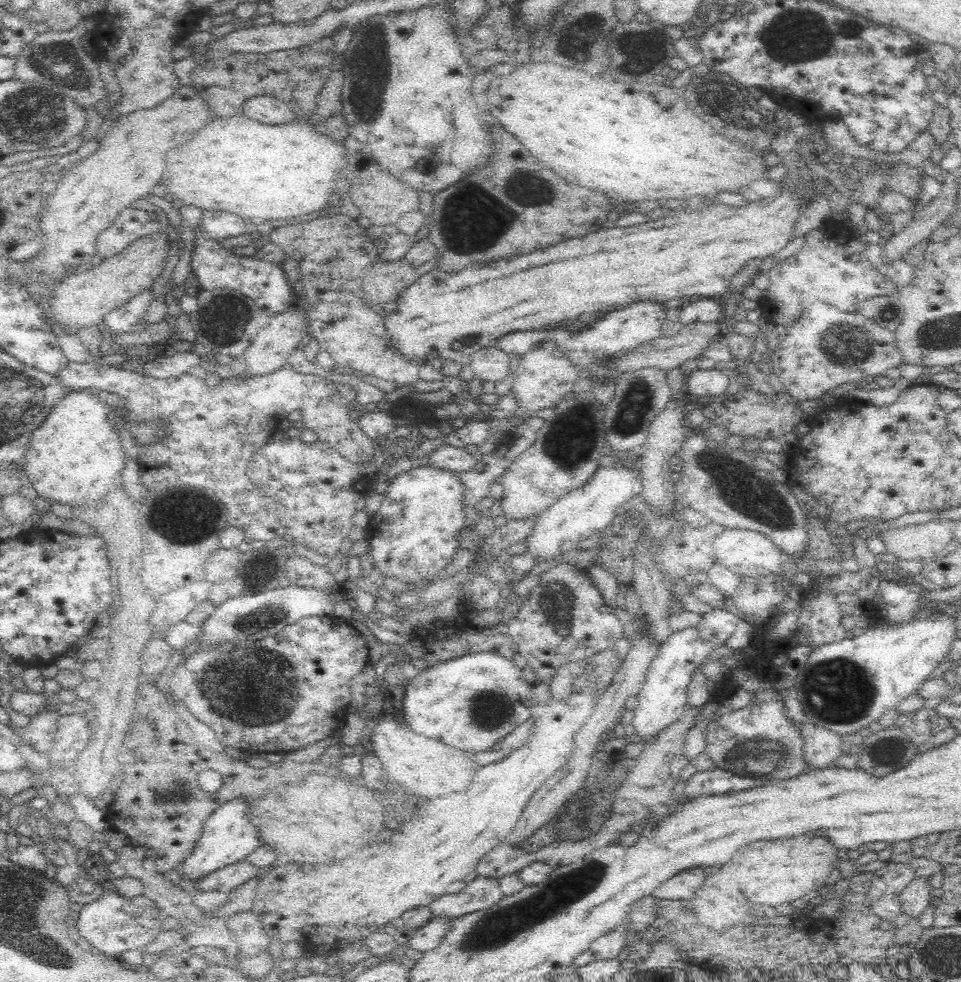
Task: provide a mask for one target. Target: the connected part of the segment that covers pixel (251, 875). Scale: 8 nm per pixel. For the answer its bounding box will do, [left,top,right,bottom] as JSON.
[197,859,260,893]

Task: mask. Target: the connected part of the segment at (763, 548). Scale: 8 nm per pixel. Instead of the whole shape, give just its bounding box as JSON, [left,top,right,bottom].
[714,529,785,578]

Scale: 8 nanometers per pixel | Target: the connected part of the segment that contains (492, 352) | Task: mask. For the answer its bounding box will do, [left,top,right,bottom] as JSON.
[468,346,511,383]

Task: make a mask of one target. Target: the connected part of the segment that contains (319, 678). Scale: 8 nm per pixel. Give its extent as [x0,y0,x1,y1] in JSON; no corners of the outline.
[168,617,369,757]

